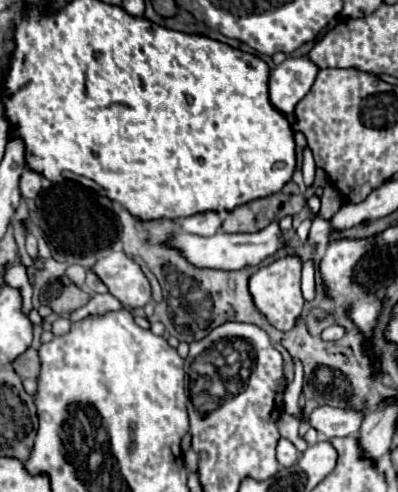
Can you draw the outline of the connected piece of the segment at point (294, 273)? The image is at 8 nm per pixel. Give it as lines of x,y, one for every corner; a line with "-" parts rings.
288,255
288,257
276,259
268,267
260,267
250,277
250,295
254,297
254,303
258,305
260,313
264,313
266,319
280,331
290,331
302,313
304,297
300,289
300,269
302,269
300,259

